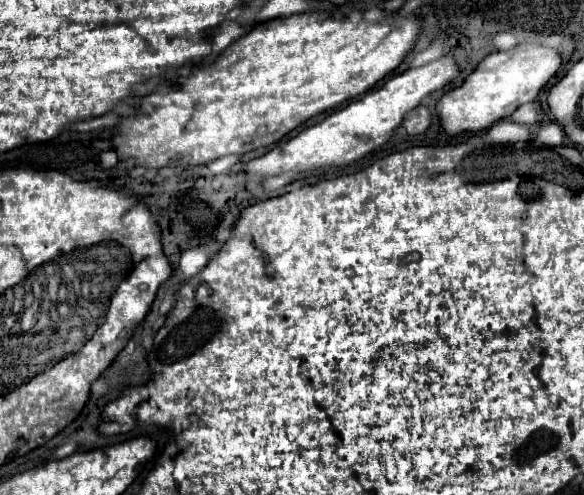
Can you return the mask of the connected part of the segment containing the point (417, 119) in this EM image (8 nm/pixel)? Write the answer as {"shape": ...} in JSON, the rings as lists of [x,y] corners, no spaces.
{"shape":[[[423,105],[413,109],[413,113],[409,113],[405,117],[405,121],[401,123],[401,127],[407,131],[407,135],[421,135],[427,131],[429,125],[431,125],[431,113]]]}

